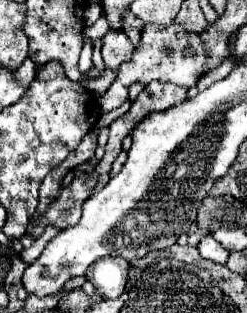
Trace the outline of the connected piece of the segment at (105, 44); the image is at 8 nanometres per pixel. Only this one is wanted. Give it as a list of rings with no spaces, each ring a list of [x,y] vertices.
[[[110,30],[108,34],[104,34],[104,38],[102,38],[102,58],[104,58],[106,68],[120,68],[120,64],[124,60],[128,60],[128,56],[132,56],[132,48],[134,46],[124,32]]]

